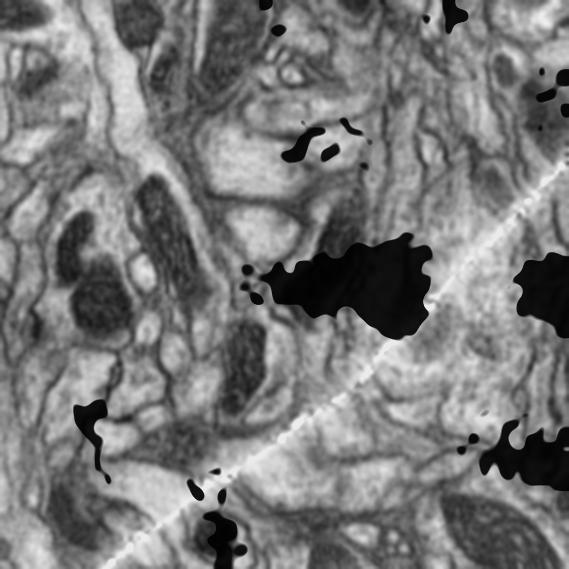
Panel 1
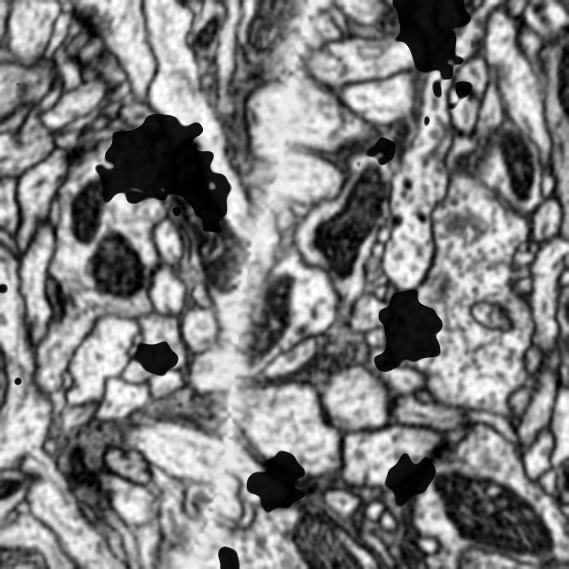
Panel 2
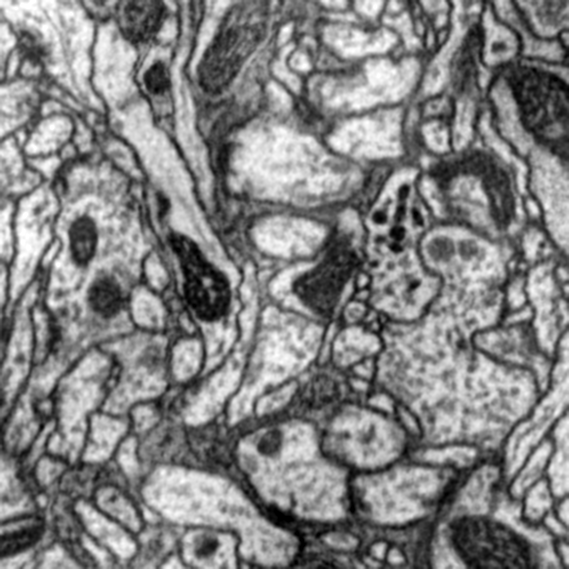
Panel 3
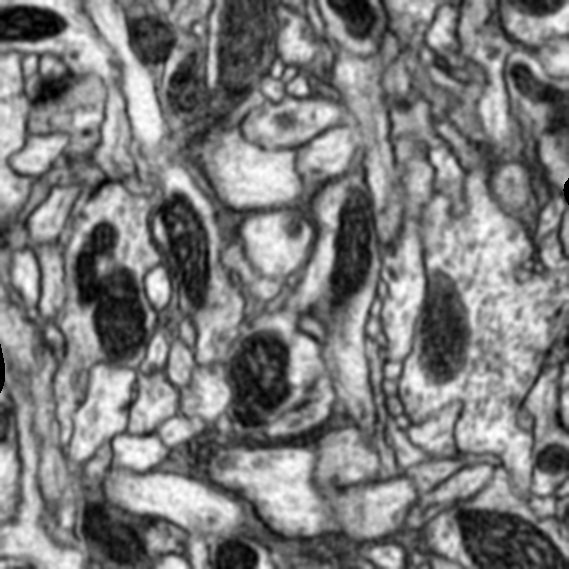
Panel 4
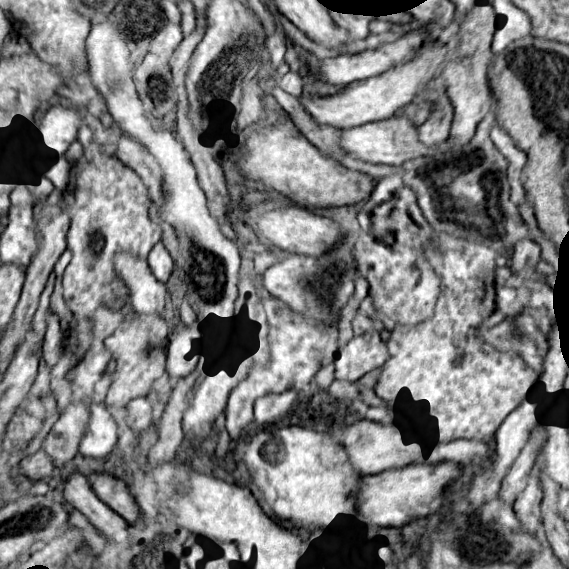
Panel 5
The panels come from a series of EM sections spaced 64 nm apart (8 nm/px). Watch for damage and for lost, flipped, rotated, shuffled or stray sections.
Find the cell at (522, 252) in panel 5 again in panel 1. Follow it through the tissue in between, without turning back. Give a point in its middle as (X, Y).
(541, 209)

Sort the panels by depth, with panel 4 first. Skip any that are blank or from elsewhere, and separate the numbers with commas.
4, 1, 2, 3, 5

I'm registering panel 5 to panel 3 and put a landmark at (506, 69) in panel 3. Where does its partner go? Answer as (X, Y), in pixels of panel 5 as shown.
(519, 54)

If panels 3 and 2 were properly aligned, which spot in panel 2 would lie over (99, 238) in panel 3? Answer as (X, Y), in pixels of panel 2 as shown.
(107, 209)

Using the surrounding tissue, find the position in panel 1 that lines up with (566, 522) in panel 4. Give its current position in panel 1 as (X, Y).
(554, 512)

